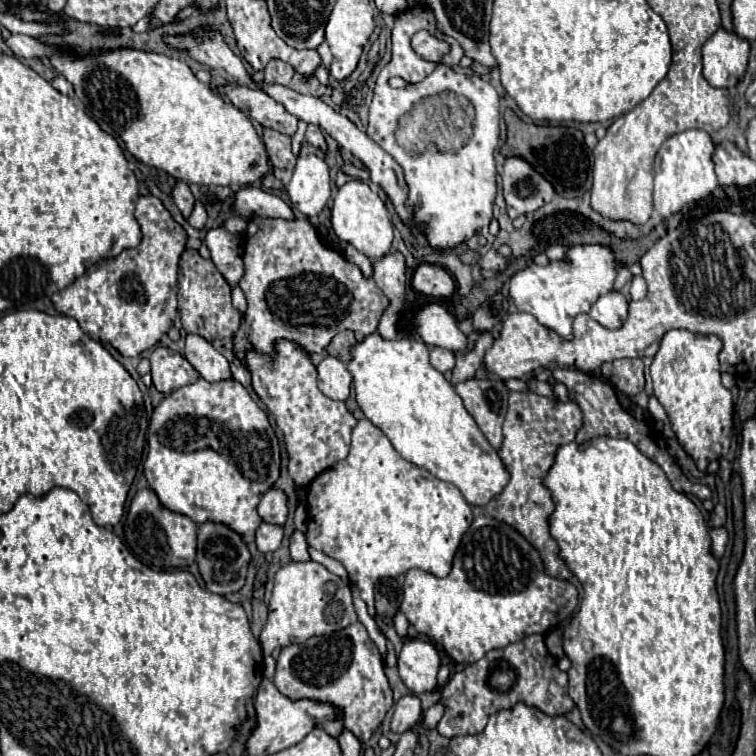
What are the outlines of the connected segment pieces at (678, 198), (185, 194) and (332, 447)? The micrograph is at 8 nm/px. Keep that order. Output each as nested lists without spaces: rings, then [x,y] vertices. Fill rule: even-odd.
[[[686,129],[668,137],[656,153],[654,161],[654,209],[662,217],[670,217],[672,213],[680,211],[686,203],[698,201],[710,195],[718,187],[718,177],[714,173],[712,163],[714,143],[710,135],[702,129]]]
[[[178,181],[172,189],[172,197],[174,197],[174,203],[178,205],[178,209],[182,211],[182,215],[188,219],[192,207],[194,207],[194,197],[192,197],[192,191],[190,191],[188,183]]]
[[[278,339],[274,355],[260,355],[256,349],[250,349],[244,355],[244,363],[252,375],[256,395],[284,433],[286,451],[290,455],[288,469],[296,485],[306,487],[318,473],[346,459],[350,451],[350,435],[358,421],[342,401],[334,401],[320,393],[316,385],[316,365],[308,351],[296,347],[296,343],[288,339]]]

